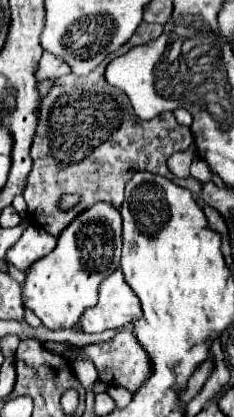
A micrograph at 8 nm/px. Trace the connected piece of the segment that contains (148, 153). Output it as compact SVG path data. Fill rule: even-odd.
M141 22L131 40L117 52L109 54L97 66L97 70L87 76L61 76L51 92L45 96L41 104L39 126L31 144L33 168L29 172L23 196L27 202L27 212L49 234L59 236L59 232L75 218L75 214L79 214L81 208L87 208L97 200L107 200L115 206L121 206L125 184L137 170L151 170L155 174L171 178L179 186L189 188L197 196L197 200L201 200L203 182L195 178L171 176L165 166L171 154L189 150L189 146L193 144L191 130L187 126L181 126L171 112L163 112L153 120L139 120L133 114L127 94L109 86L103 76L105 66L113 56L119 56L133 46L155 40L161 30L161 24ZM63 194L77 194L81 200L75 208L63 212L59 208L59 200L63 198Z

